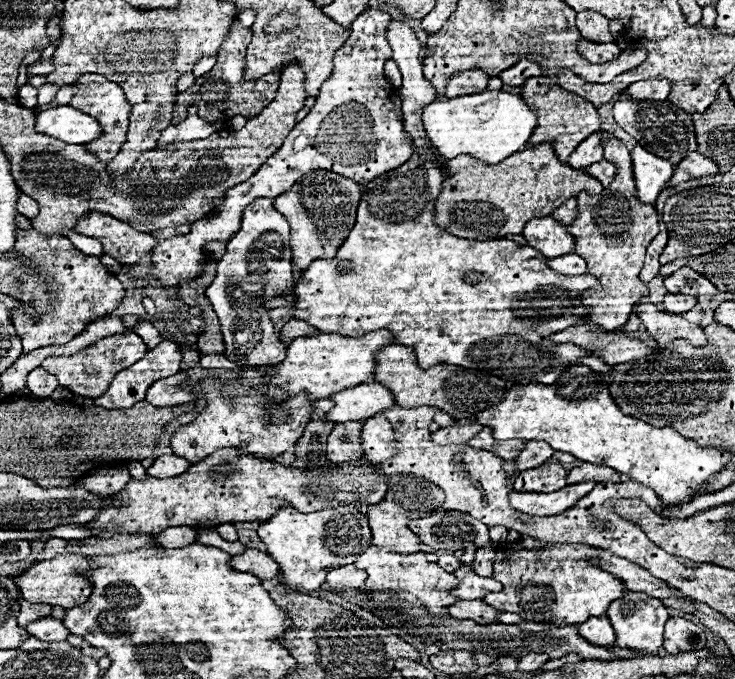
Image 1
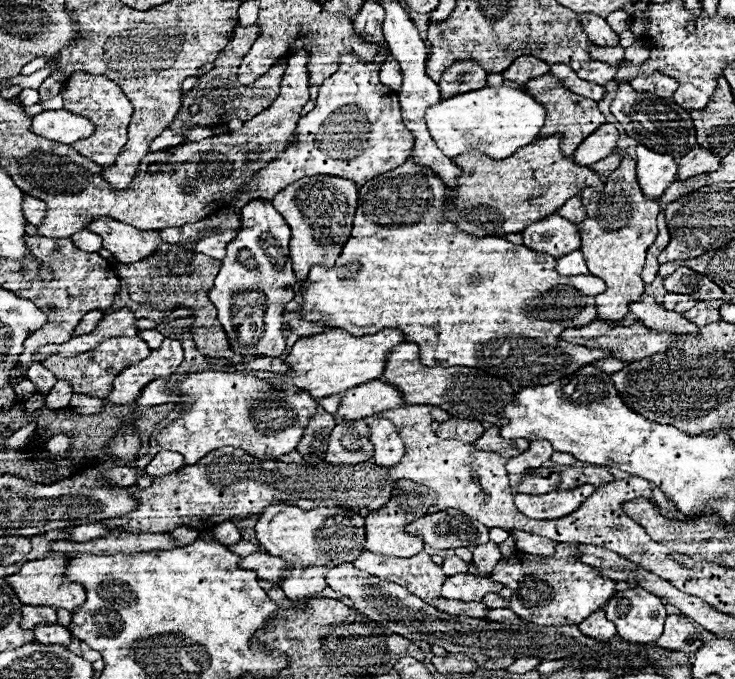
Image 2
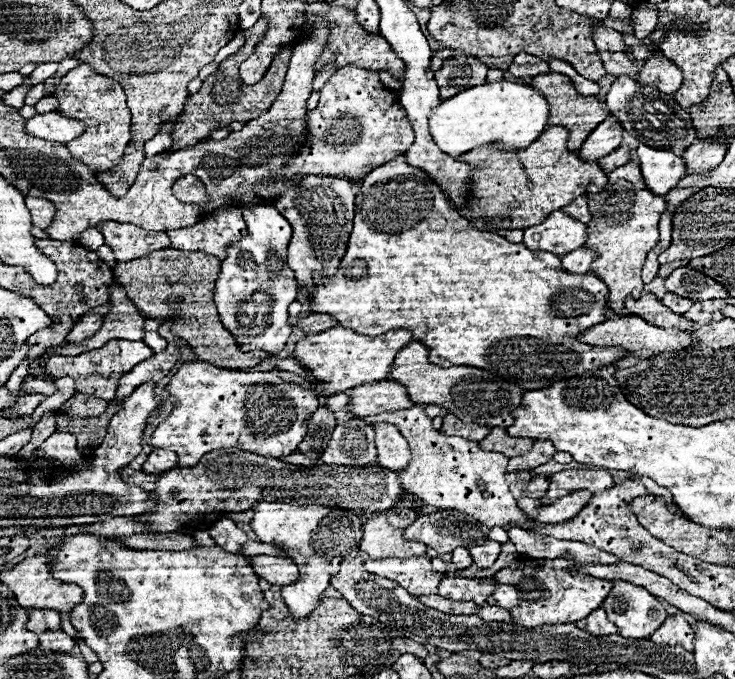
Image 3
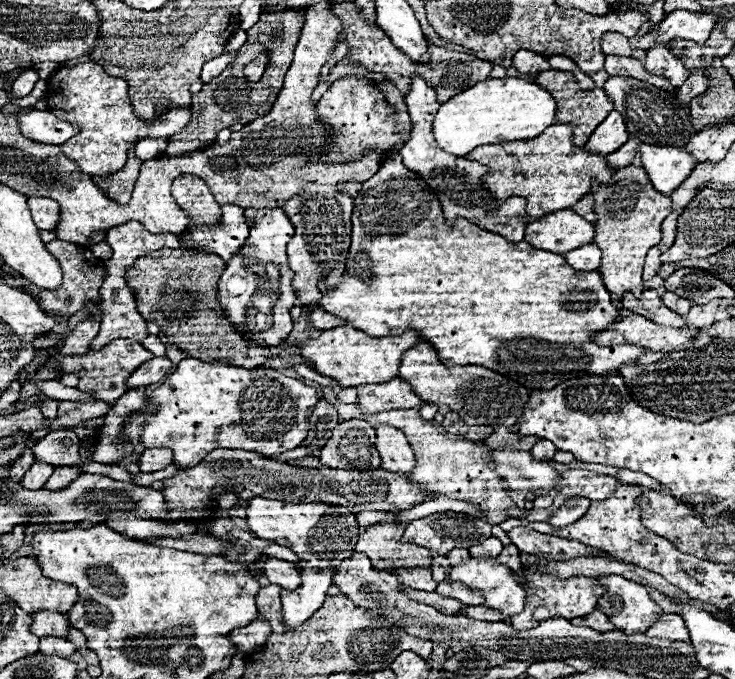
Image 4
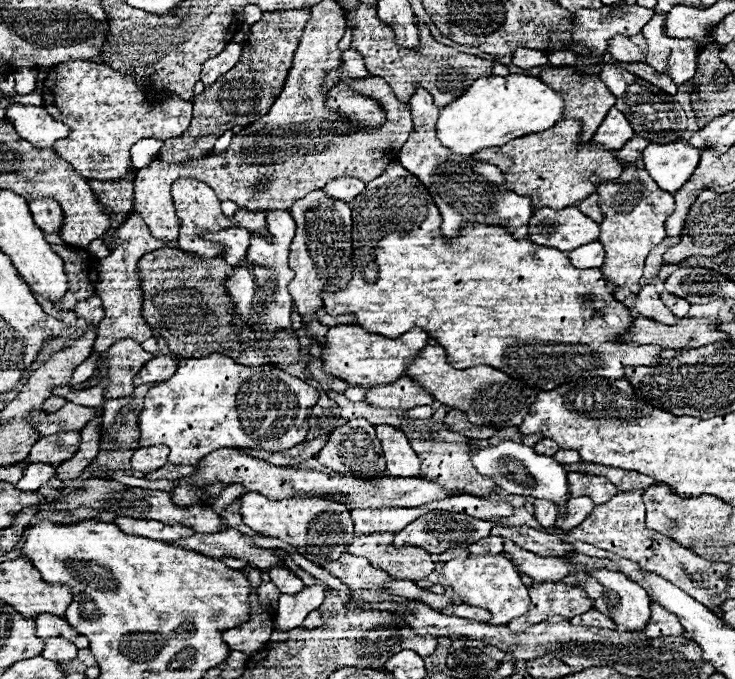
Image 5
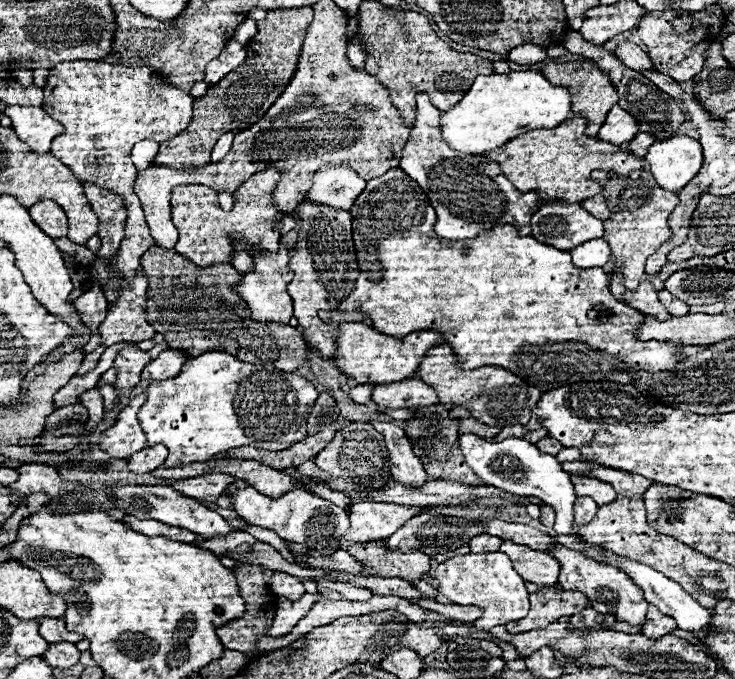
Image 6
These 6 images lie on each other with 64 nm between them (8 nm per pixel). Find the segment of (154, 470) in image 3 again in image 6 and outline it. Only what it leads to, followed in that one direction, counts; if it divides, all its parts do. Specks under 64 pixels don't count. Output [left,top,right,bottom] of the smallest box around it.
[128,444,168,474]

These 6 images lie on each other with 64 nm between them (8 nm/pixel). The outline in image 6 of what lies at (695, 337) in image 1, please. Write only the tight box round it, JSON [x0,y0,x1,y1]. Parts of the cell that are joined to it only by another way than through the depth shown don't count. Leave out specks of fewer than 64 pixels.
[612,272,672,320]

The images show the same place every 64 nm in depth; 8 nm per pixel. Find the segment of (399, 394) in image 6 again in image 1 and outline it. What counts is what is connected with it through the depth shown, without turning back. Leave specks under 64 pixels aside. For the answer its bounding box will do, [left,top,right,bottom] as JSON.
[324,382,394,424]

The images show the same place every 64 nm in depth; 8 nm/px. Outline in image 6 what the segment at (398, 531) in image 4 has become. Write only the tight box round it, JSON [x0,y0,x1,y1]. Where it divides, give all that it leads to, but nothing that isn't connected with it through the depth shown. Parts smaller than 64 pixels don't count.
[348,540,430,582]

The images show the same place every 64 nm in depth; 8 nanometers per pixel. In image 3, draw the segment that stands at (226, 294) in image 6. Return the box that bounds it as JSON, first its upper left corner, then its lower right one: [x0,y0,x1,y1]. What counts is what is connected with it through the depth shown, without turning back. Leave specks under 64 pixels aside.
[114,248,270,370]

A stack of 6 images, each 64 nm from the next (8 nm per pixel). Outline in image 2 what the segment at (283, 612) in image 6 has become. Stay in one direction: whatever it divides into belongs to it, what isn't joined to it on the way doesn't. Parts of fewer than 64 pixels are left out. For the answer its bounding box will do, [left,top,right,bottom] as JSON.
[254,504,366,608]

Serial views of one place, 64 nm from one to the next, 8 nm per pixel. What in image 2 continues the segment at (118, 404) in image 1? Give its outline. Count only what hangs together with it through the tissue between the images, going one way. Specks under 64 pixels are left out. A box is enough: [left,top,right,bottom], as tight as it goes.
[104,338,184,404]

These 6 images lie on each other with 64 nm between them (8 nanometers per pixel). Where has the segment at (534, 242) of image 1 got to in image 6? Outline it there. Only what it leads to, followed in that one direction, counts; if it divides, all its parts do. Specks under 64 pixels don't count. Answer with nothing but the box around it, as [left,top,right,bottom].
[532,204,604,250]

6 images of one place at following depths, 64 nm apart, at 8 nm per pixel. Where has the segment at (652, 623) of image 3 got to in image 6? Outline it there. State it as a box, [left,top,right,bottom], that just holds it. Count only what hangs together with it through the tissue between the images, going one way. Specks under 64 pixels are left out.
[550,544,648,626]

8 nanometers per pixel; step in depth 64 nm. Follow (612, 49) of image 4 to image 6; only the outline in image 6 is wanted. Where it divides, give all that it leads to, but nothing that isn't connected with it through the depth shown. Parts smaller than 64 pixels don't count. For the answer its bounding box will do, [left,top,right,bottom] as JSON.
[614,40,654,72]

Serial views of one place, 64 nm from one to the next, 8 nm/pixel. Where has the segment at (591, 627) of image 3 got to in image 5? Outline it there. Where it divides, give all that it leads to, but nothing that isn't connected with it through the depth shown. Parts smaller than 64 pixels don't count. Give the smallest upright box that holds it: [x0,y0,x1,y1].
[570,610,616,628]

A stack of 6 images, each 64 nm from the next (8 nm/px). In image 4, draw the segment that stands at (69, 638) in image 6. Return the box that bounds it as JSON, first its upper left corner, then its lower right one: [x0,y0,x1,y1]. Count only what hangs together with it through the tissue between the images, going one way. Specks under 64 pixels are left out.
[30,610,68,636]

